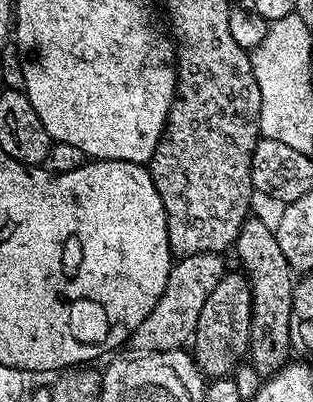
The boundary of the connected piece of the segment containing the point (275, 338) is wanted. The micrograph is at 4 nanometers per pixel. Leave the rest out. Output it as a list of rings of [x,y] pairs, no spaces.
[[[248,215],[247,221],[241,226],[233,252],[239,255],[239,260],[243,263],[241,268],[251,282],[253,294],[249,364],[260,377],[266,378],[274,376],[279,369],[287,365],[293,352],[289,338],[289,314],[293,310],[296,281],[285,254],[281,254],[281,246],[277,246],[274,227],[255,215]]]

